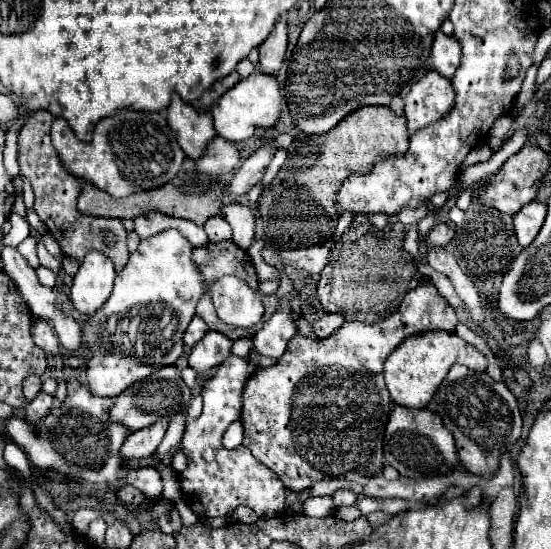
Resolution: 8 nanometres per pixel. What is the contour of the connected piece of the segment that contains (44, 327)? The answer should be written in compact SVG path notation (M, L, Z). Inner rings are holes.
M46 320L36 322L36 326L32 328L32 338L34 338L34 344L38 344L44 352L48 352L52 356L60 356L58 336L54 336L54 330Z

